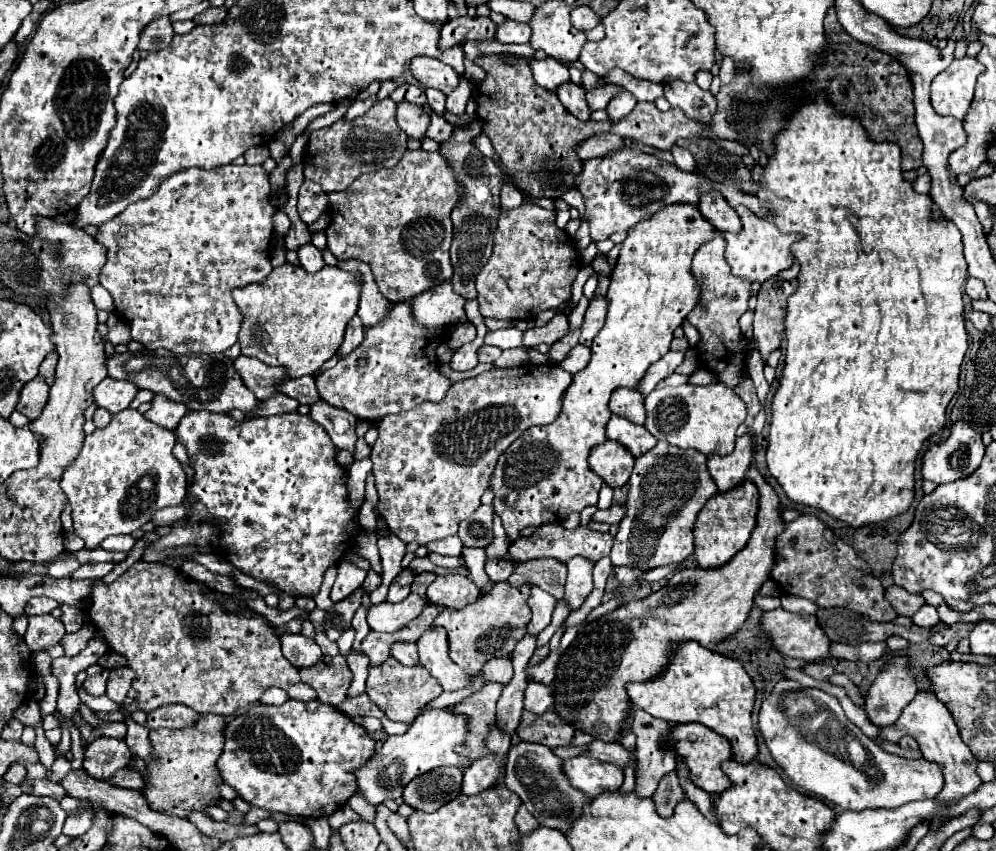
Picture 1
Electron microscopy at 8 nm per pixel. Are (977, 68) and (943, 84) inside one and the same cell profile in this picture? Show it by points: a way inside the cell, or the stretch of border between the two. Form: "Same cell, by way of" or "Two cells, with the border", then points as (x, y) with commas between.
Same cell, by way of (959, 75)

